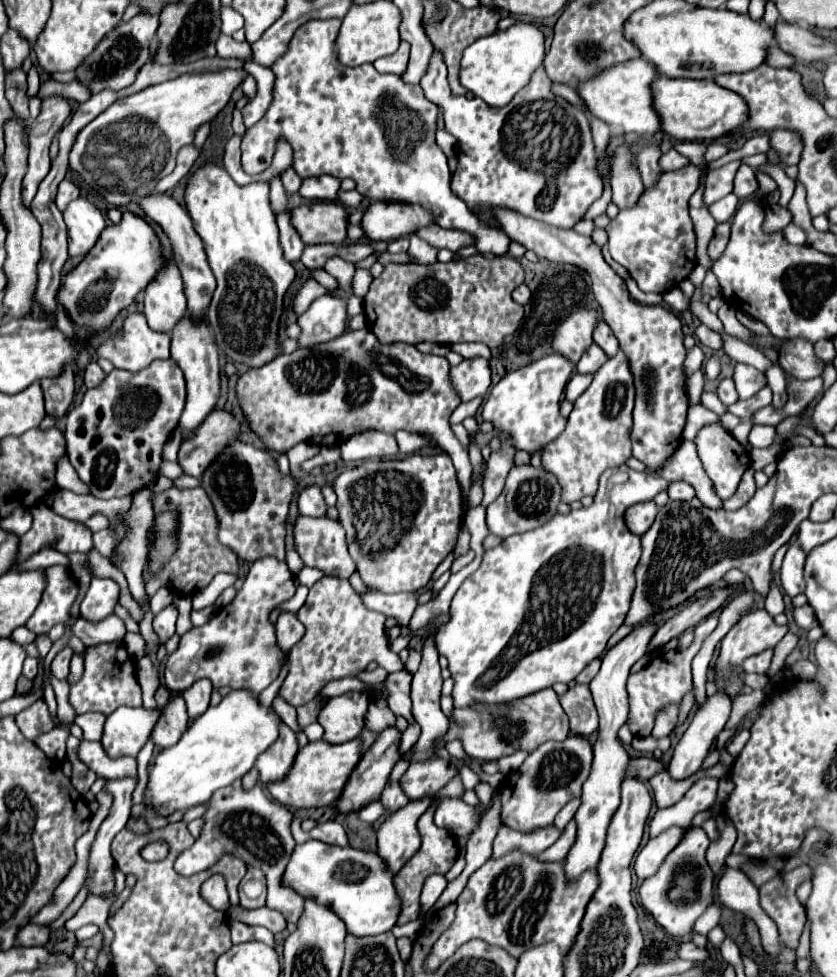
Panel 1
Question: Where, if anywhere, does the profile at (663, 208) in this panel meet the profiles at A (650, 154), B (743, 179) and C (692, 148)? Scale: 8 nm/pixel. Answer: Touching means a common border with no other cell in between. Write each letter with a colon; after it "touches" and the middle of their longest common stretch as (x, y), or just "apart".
A: touches (656, 183)
B: apart
C: touches (697, 164)

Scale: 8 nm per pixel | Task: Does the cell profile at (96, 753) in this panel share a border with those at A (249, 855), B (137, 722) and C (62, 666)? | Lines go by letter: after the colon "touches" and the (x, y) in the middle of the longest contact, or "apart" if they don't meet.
A: apart
B: touches (112, 757)
C: apart

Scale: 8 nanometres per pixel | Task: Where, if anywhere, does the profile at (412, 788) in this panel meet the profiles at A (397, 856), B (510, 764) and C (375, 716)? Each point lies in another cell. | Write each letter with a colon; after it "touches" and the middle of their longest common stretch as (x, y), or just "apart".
A: touches (421, 798)
B: apart
C: apart

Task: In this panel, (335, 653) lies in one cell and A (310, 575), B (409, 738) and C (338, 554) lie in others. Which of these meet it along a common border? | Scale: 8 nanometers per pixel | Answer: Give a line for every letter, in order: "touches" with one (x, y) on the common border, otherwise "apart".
A: touches (317, 581)
B: apart
C: touches (335, 577)

